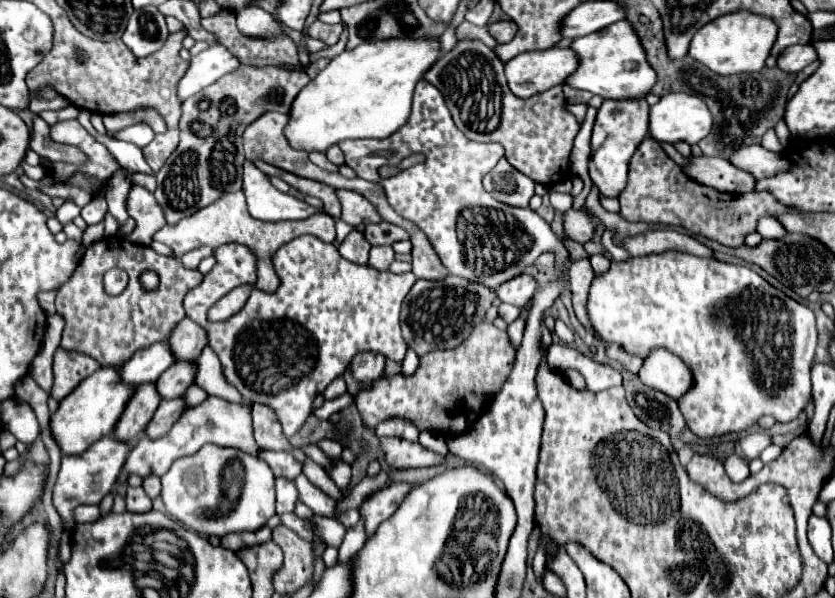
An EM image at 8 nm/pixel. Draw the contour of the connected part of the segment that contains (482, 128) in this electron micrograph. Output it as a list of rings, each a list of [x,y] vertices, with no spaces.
[[[459,40],[453,50],[443,54],[443,58],[425,72],[425,80],[431,82],[435,88],[439,88],[439,92],[443,94],[447,108],[453,116],[455,126],[467,138],[477,140],[477,142],[501,144],[505,148],[507,162],[515,170],[529,176],[533,182],[553,186],[571,176],[569,158],[573,148],[573,138],[577,136],[581,126],[579,126],[577,118],[563,108],[565,98],[563,98],[561,86],[545,90],[543,94],[535,94],[533,98],[527,98],[527,100],[517,98],[507,86],[507,80],[503,74],[503,62],[497,60],[497,54],[491,48],[487,48],[483,42],[477,42],[477,40]]]

